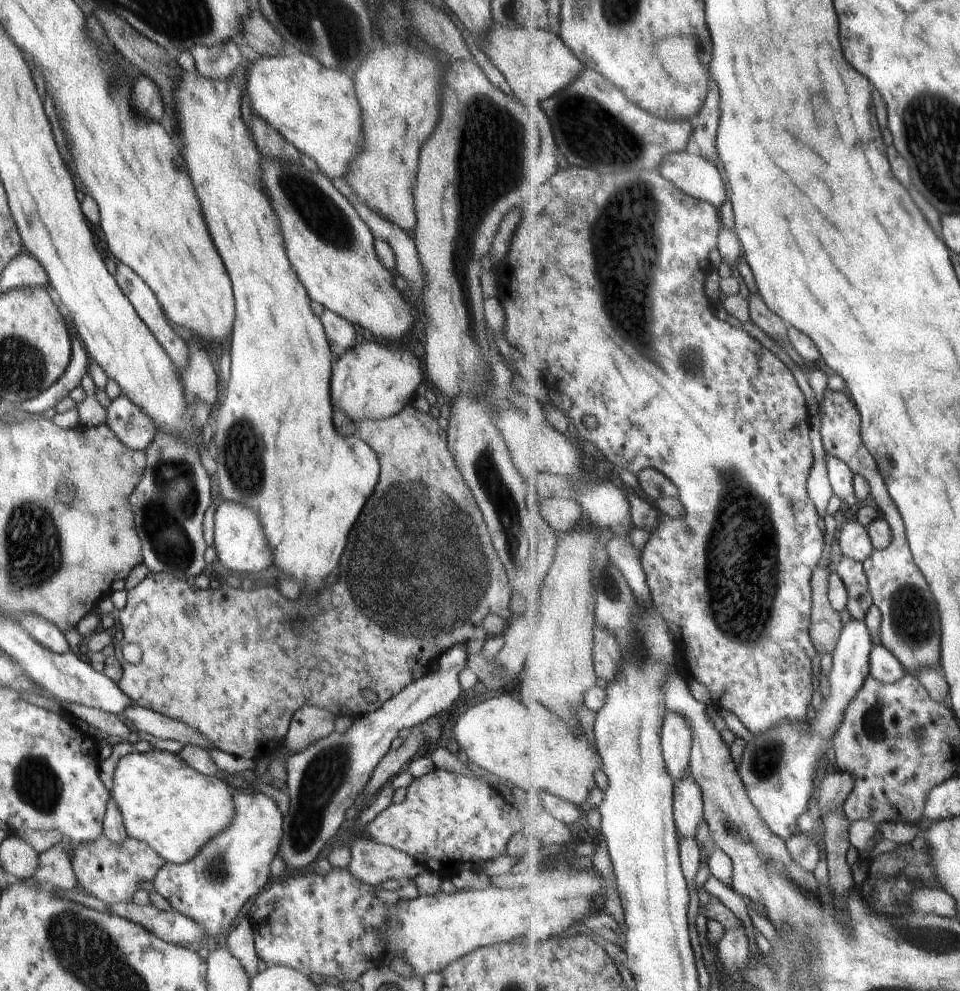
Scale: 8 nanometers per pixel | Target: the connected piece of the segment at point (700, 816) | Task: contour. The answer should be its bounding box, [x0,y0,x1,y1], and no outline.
[675,772,706,837]

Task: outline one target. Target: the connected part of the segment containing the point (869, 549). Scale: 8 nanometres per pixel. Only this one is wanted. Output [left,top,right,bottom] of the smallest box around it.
[839,520,876,563]

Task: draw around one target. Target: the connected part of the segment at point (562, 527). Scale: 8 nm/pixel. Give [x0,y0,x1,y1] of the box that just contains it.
[540,497,584,532]

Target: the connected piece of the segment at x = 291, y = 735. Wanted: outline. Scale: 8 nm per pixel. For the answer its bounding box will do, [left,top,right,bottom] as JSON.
[282,706,337,753]

